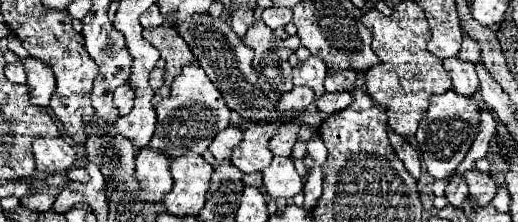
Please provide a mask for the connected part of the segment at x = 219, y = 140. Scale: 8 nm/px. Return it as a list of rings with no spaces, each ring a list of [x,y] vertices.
[[[228,127],[228,129],[220,131],[220,135],[214,137],[214,141],[210,143],[208,149],[214,153],[218,163],[230,161],[232,149],[242,141],[242,135],[244,135],[244,131],[240,127]]]

